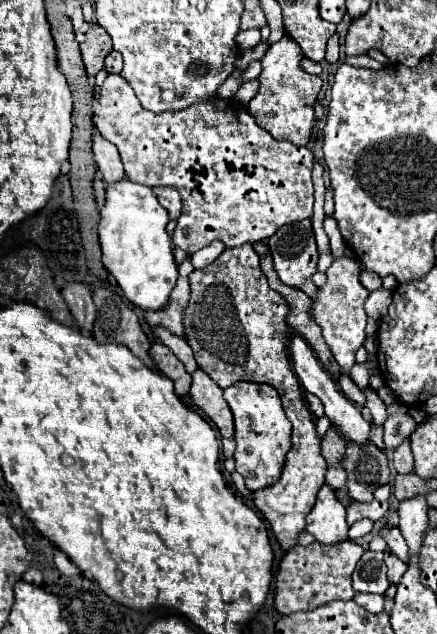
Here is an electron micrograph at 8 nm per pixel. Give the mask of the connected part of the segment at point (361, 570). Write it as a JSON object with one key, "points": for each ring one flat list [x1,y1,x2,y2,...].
{"points":[[363,552,361,560,353,572,353,590,367,594,385,594,389,588,387,566,383,562,383,552]]}

